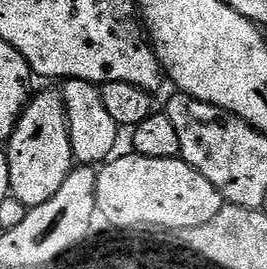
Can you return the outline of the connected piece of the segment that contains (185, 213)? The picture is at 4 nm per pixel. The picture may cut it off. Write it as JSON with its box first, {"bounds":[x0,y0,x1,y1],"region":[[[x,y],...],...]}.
{"bounds":[97,154,224,230],"region":[[[137,154],[119,155],[97,169],[97,215],[116,230],[134,230],[136,226],[155,224],[158,228],[195,228],[204,226],[224,207],[221,194],[185,160],[153,160]]]}

